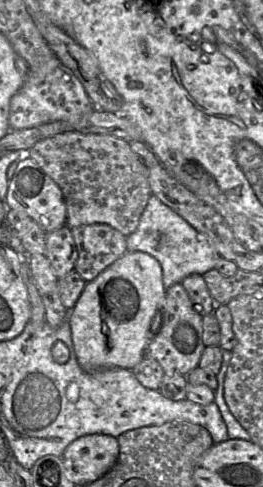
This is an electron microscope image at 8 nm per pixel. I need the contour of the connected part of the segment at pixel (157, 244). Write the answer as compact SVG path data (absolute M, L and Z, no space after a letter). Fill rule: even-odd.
M151 195L140 217L137 229L126 237L127 251L145 252L160 263L163 284L166 289L181 283L191 274L200 274L214 269L220 255L209 239L194 229L185 219Z

